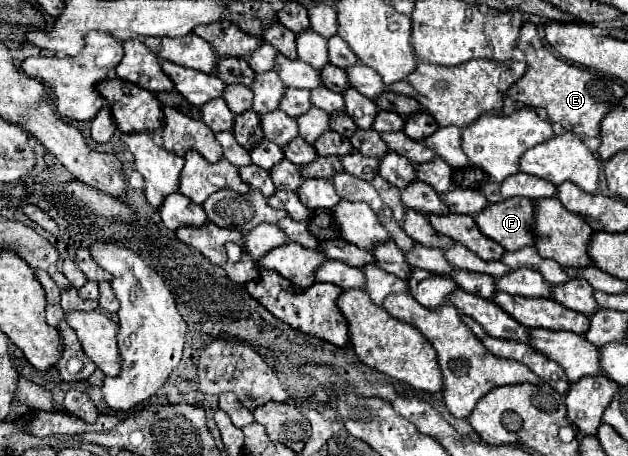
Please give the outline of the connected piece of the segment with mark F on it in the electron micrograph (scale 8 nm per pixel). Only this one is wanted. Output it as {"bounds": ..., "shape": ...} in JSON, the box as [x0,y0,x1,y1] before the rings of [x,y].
{"bounds":[475,196,535,250],"shape":[[[519,196],[497,204],[489,202],[485,210],[475,214],[479,230],[505,250],[519,250],[529,244],[533,246],[533,220],[535,204]]]}

